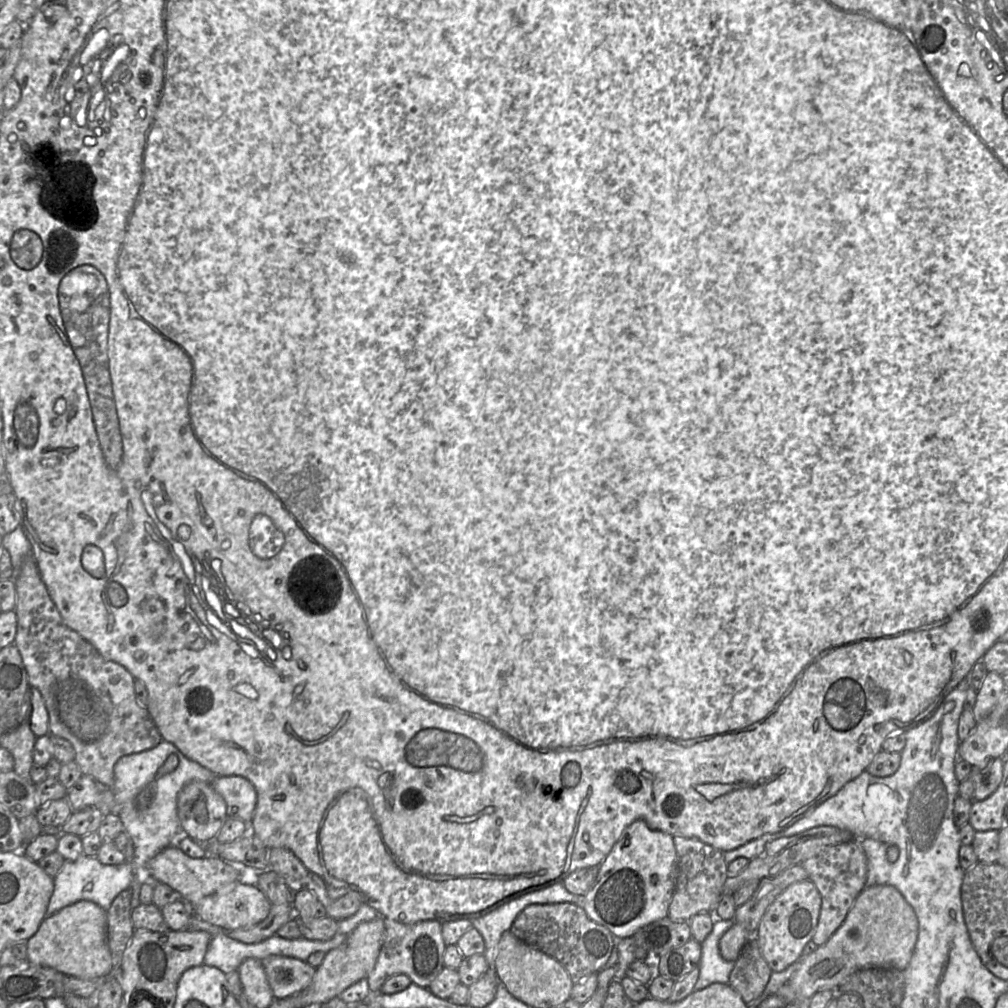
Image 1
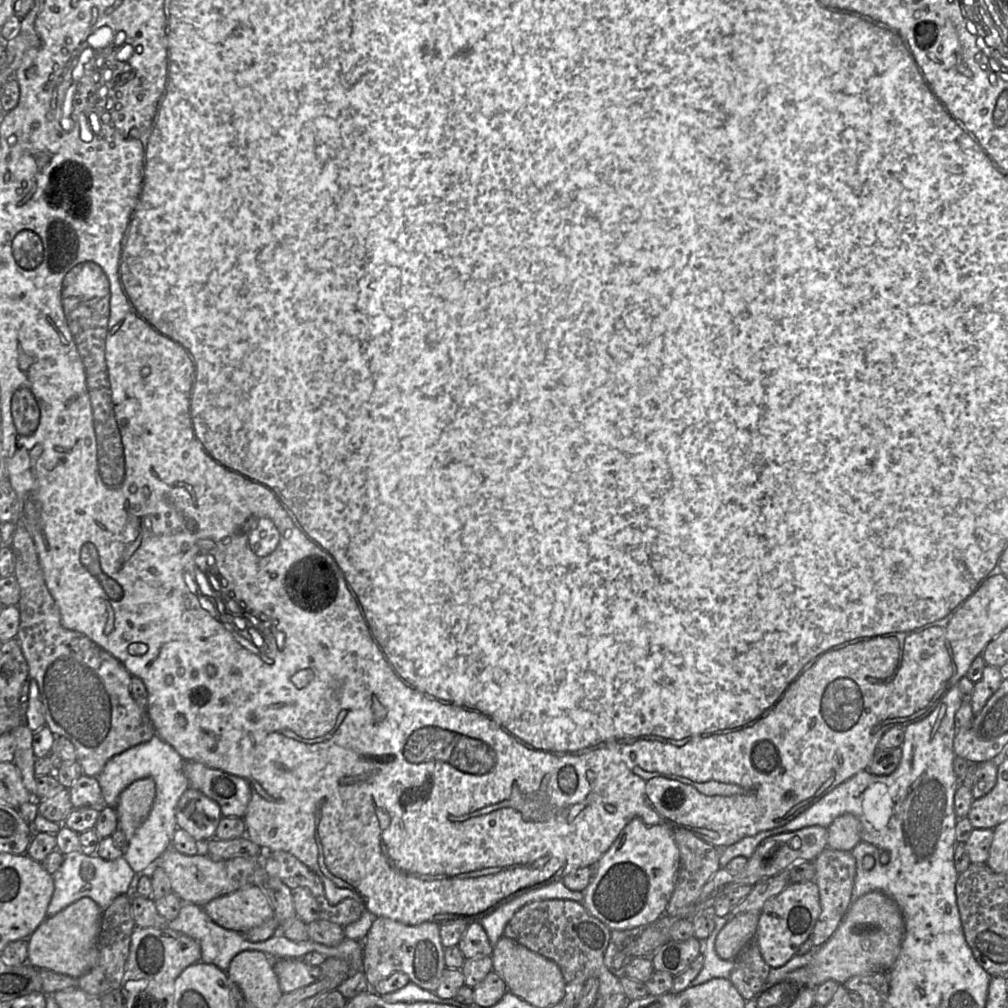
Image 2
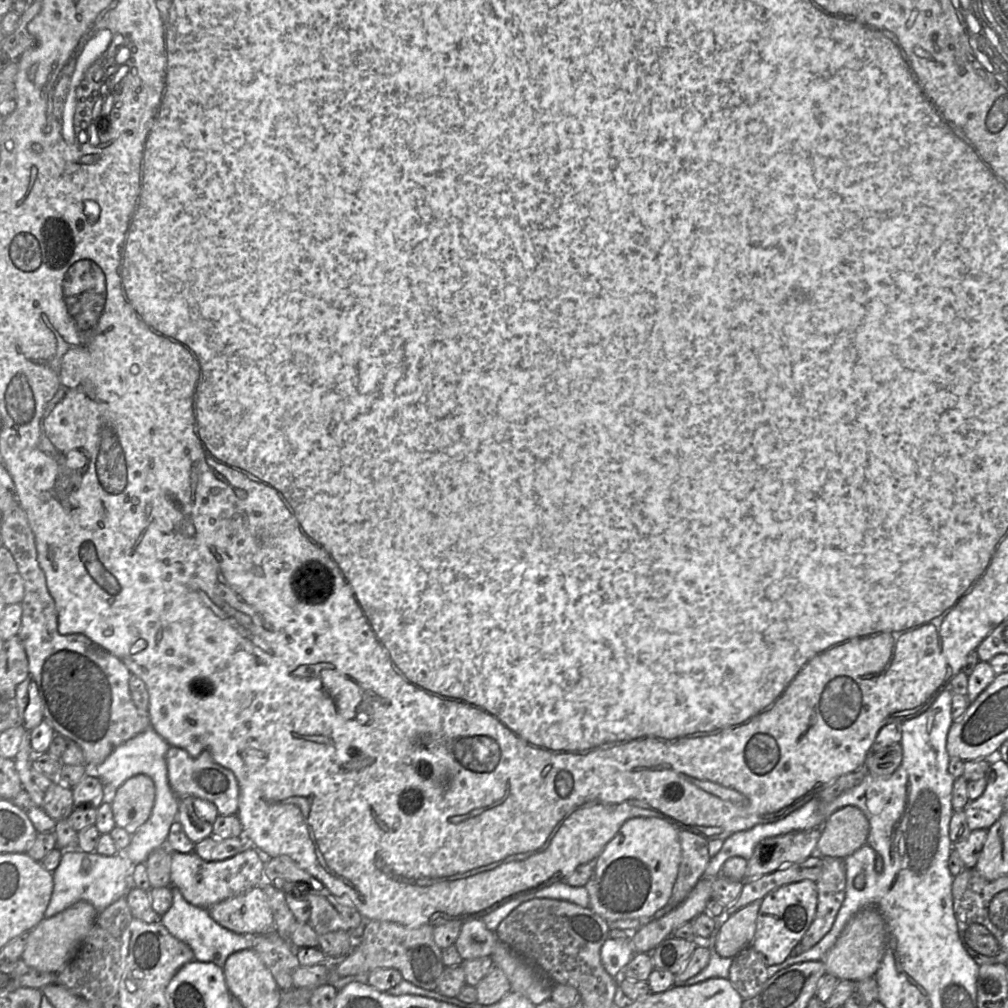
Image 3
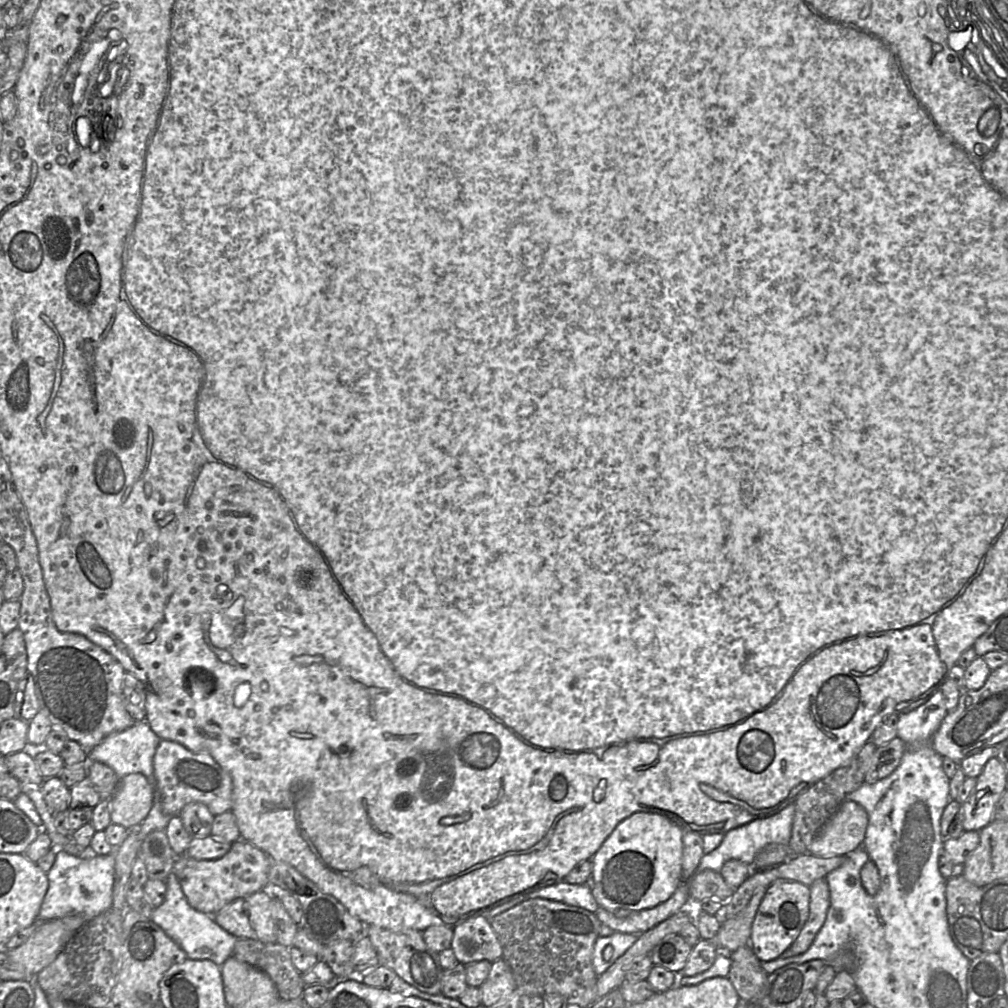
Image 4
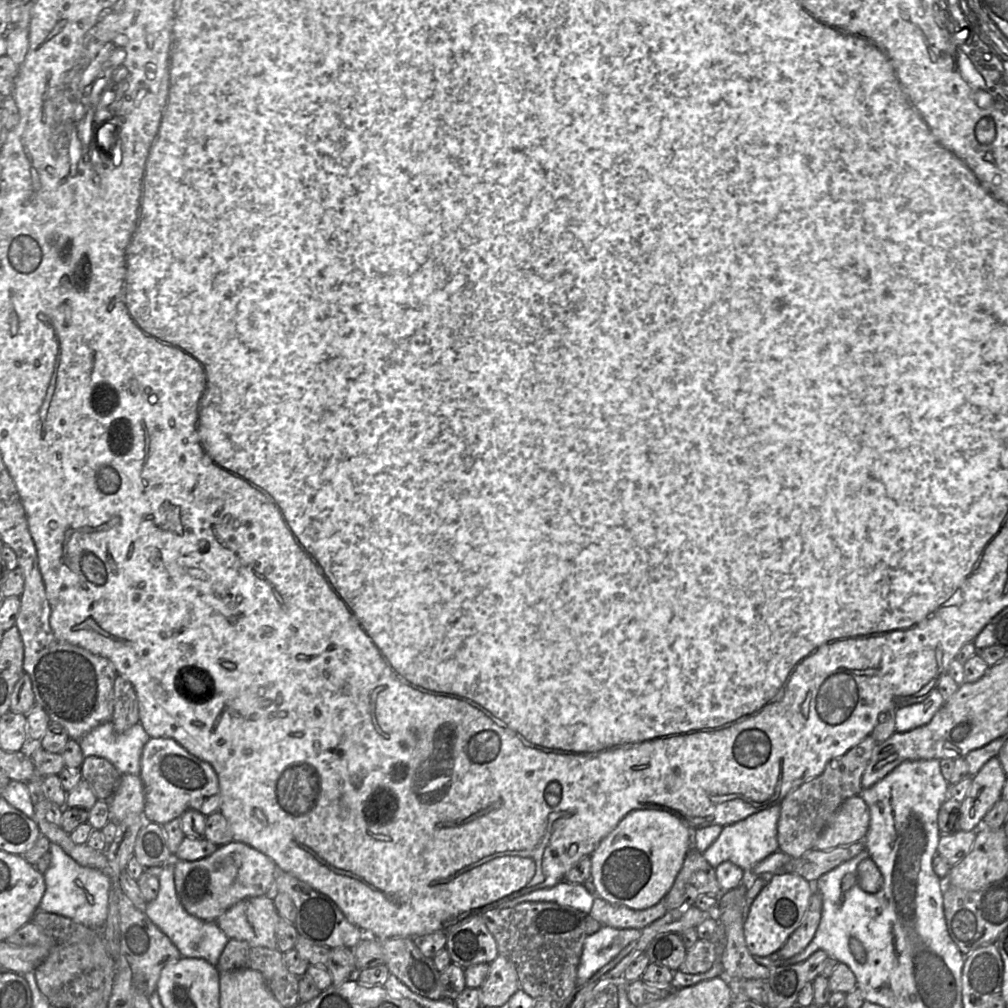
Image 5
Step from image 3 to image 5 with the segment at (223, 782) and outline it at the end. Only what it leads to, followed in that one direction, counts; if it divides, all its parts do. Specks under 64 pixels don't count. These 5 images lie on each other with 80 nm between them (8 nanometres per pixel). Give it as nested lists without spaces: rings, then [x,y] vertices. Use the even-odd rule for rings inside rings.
[[[172,738],[149,739],[142,751],[139,776],[144,785],[143,817],[147,822],[163,826],[188,809],[197,810],[205,816],[219,811],[220,791],[215,770]]]

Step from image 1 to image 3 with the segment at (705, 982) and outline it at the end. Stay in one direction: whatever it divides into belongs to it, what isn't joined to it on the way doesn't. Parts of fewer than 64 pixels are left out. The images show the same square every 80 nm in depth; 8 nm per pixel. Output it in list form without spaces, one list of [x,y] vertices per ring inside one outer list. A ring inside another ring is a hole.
[[[718,917],[715,918],[715,929],[711,936],[706,939],[699,941],[698,945],[704,945],[710,950],[710,960],[708,965],[697,975],[689,978],[683,982],[683,986],[692,986],[703,981],[706,981],[710,978],[728,978],[730,967],[733,962],[733,958],[724,958],[717,954],[715,949],[715,941],[718,934],[718,931],[723,924],[722,921],[719,921]]]

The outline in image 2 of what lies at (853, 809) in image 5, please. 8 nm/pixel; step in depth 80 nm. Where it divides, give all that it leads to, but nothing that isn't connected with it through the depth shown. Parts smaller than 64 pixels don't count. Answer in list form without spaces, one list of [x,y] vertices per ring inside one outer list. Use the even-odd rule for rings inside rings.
[[[842,814],[827,827],[827,848],[851,851],[860,841],[861,822],[853,814]]]

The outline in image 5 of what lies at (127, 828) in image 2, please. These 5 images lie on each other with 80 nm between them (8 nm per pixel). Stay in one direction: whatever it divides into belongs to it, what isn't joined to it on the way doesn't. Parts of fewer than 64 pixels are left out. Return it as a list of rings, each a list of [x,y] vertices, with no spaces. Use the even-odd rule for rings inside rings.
[[[123,774],[109,799],[109,819],[120,823],[127,817],[143,815],[144,785],[139,775]]]

